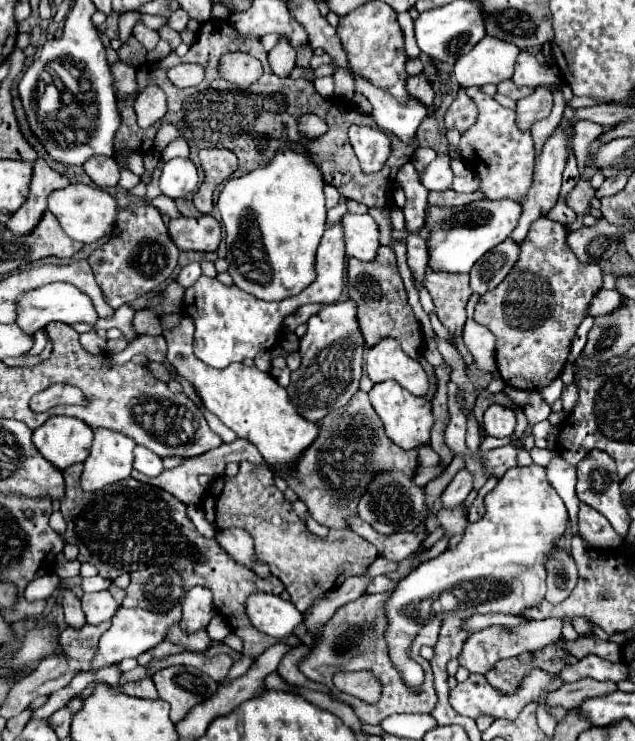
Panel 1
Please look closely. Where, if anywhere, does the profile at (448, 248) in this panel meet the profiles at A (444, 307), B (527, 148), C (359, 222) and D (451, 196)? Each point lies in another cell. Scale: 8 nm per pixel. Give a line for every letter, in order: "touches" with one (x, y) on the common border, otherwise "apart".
A: touches (447, 272)
B: touches (505, 198)
C: apart
D: touches (456, 207)

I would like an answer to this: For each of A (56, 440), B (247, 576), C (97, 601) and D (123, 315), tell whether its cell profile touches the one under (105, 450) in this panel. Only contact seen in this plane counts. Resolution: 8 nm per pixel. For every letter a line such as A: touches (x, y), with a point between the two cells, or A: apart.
A: touches (90, 445)
B: touches (99, 489)
C: apart
D: apart

